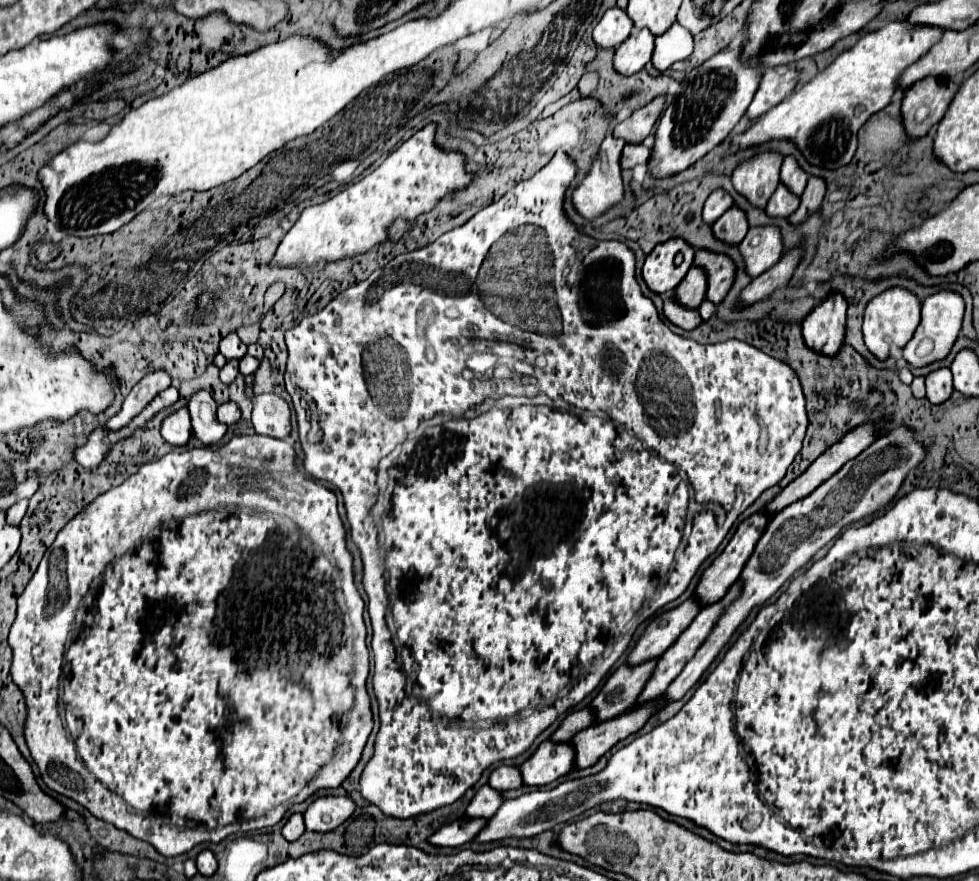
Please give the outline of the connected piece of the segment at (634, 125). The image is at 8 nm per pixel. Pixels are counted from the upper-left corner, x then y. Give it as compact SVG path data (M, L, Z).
M664 96L654 98L644 108L632 112L630 118L626 118L620 124L616 124L616 128L612 132L614 138L622 138L622 140L632 142L632 144L644 142L644 138L654 132L654 124L660 118L662 108L664 108Z

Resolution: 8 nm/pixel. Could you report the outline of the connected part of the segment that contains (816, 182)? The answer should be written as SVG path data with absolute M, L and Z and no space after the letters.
M810 176L810 178L808 178L808 184L806 184L802 196L800 196L800 206L798 206L798 210L790 216L790 222L798 224L798 222L802 222L808 214L812 214L814 210L818 210L820 204L822 204L824 192L826 192L826 180L820 178L820 176Z

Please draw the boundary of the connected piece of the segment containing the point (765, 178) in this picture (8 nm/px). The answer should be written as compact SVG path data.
M760 152L736 166L732 172L734 188L754 206L764 208L780 180L782 156L778 152Z

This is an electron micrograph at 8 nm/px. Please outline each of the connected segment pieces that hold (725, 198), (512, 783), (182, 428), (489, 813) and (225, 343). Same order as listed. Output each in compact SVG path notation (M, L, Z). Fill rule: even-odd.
M716 188L704 202L704 222L714 224L732 206L732 196L724 188Z
M498 766L492 774L488 784L496 790L510 790L510 788L522 788L522 776L520 768L516 766Z
M180 408L178 412L170 414L162 422L162 436L168 444L174 444L174 446L186 446L188 444L188 440L192 438L188 408Z
M486 784L472 798L470 806L466 808L466 814L472 816L472 818L492 818L498 812L502 802L504 802L502 794L492 790L492 788L488 788L488 784Z
M230 332L228 336L224 336L220 340L220 352L224 354L226 360L232 360L232 358L238 358L240 360L246 354L246 344L238 340L236 332Z

